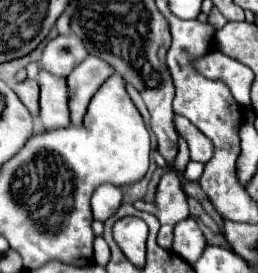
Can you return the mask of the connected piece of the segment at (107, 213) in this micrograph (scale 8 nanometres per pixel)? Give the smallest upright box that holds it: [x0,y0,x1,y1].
[91,185,123,221]

